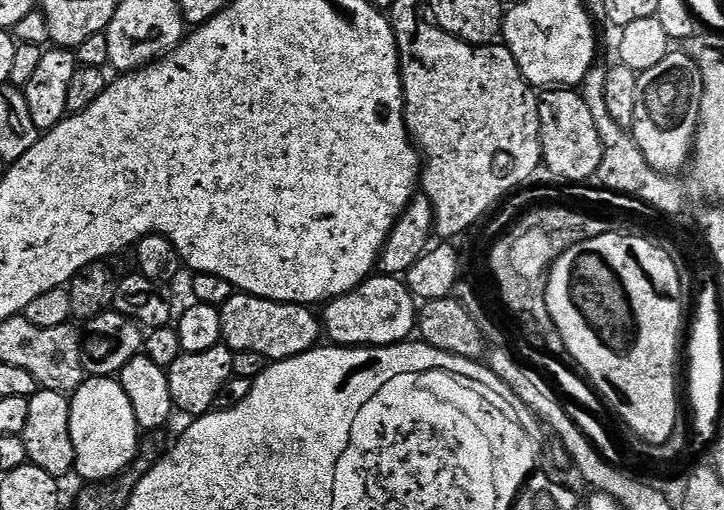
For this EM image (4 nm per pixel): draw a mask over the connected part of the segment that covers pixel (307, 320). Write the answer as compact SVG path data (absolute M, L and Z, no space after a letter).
M237 291L221 306L220 317L222 318L221 341L227 344L233 352L242 350L254 350L254 354L262 354L265 361L289 360L295 356L301 356L303 352L317 347L322 340L322 324L311 307L302 304L283 304L277 300L267 300L261 296L252 296L248 292Z

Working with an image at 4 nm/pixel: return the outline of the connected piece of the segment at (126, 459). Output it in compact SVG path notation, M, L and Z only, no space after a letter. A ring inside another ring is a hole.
M106 376L85 379L84 385L71 393L70 403L70 438L74 442L76 455L75 475L80 475L81 481L95 482L111 480L126 471L140 449L142 429L134 418L134 406L130 406L130 398L126 398L126 390L122 390L119 379Z

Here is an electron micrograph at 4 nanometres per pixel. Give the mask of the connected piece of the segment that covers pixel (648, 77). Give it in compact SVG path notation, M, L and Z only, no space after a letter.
M669 51L658 66L638 75L638 102L630 135L642 150L644 161L656 172L676 174L689 163L696 142L696 125L700 123L702 74L687 51Z

